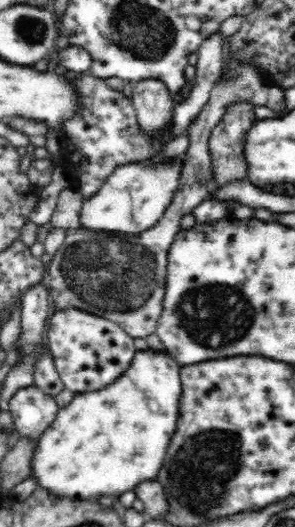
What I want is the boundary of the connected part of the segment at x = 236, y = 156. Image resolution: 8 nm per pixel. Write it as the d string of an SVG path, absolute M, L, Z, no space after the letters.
M246 101L230 104L218 125L215 125L214 129L212 129L208 144L212 156L212 172L214 172L216 184L220 188L228 185L228 182L248 178L249 165L246 163L245 155L243 154L246 137L248 137L247 133L256 120L254 106L254 104Z

